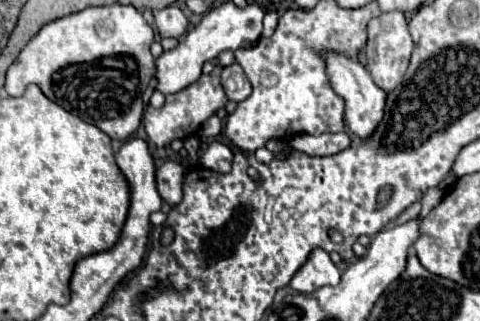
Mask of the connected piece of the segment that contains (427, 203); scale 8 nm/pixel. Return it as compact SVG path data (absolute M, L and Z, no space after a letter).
M432 188L432 190L428 190L428 192L424 194L424 198L422 198L420 218L424 218L426 214L430 214L430 210L436 208L436 206L440 204L440 200L442 200L442 192L440 192L440 188Z

